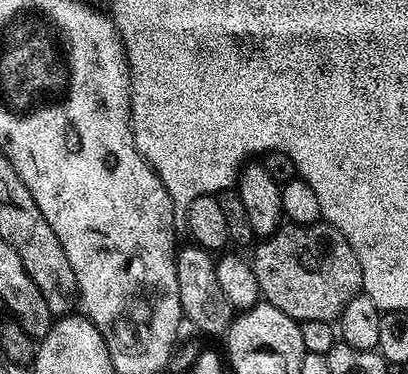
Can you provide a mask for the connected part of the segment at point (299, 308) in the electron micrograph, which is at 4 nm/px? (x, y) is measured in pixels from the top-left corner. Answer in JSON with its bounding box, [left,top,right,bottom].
[253,221,362,324]

